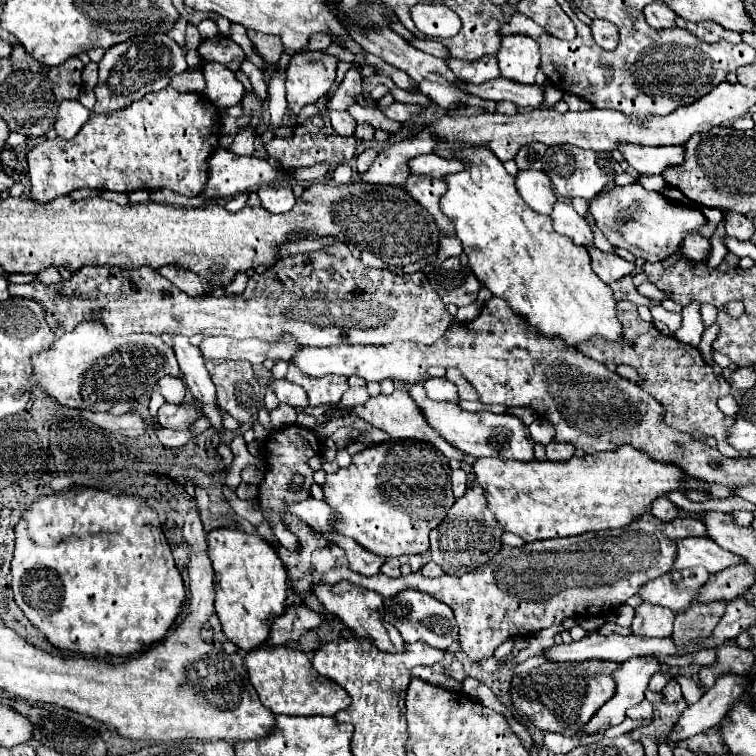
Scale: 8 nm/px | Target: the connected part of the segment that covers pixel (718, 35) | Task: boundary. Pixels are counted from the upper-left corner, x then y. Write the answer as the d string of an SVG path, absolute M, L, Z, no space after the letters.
M676 18L676 26L684 26L688 28L696 38L700 38L702 42L720 42L720 40L728 40L728 42L742 42L740 32L732 32L722 28L720 24L708 20L708 22L684 22L682 18Z

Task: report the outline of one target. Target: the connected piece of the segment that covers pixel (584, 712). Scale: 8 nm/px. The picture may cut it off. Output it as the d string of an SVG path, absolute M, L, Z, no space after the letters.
M584 660L574 664L554 664L546 662L534 668L534 674L526 678L514 678L510 686L510 696L514 708L524 714L530 722L534 722L540 730L560 732L564 736L576 736L576 732L590 722L590 718L598 712L606 700L614 696L616 682L614 672L620 668L618 662L610 660Z

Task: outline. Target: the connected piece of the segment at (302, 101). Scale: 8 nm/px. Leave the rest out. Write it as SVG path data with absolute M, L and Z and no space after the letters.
M324 52L294 54L286 70L288 108L298 116L308 104L316 104L320 96L332 90L338 60Z

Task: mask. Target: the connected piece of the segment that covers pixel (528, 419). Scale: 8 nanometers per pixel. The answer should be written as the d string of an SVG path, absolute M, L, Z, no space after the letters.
M508 408L508 412L518 416L526 426L530 426L536 420L536 412L532 408Z

